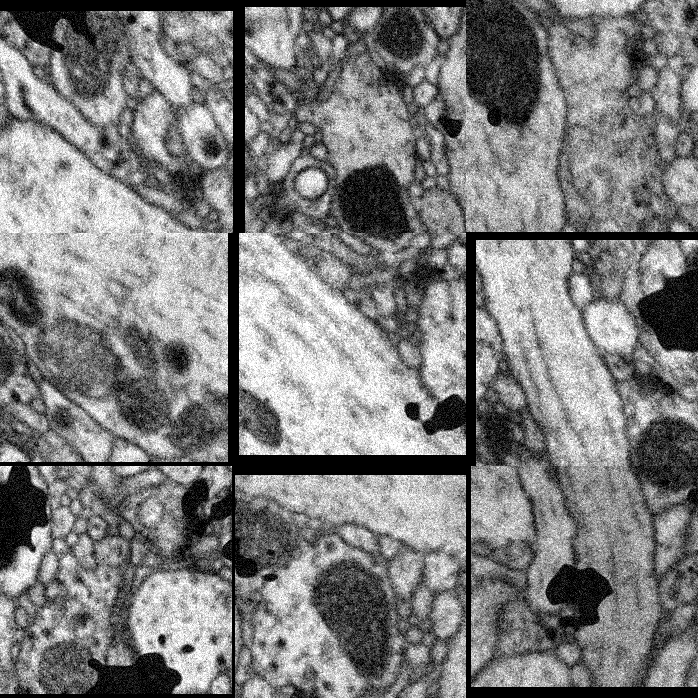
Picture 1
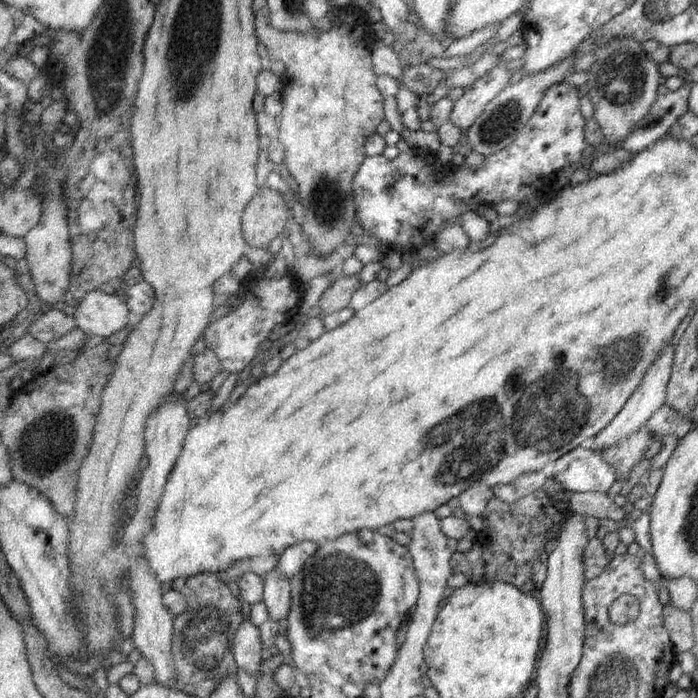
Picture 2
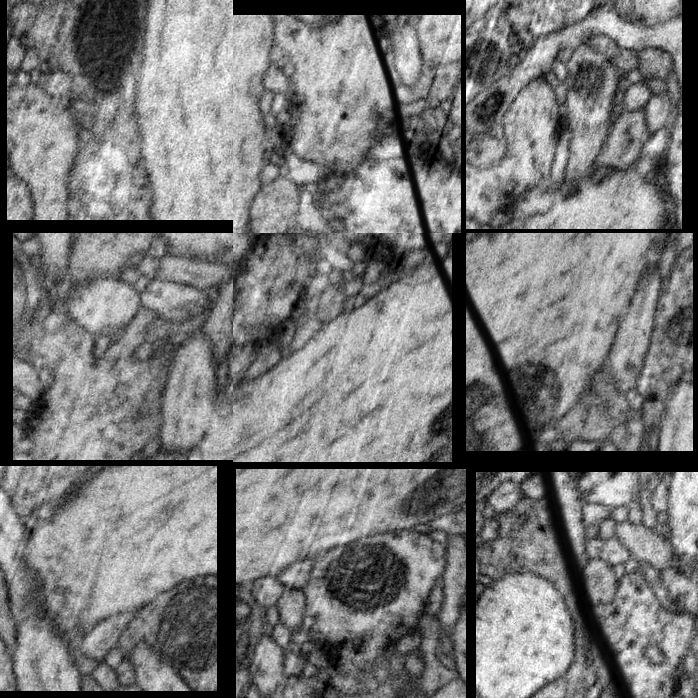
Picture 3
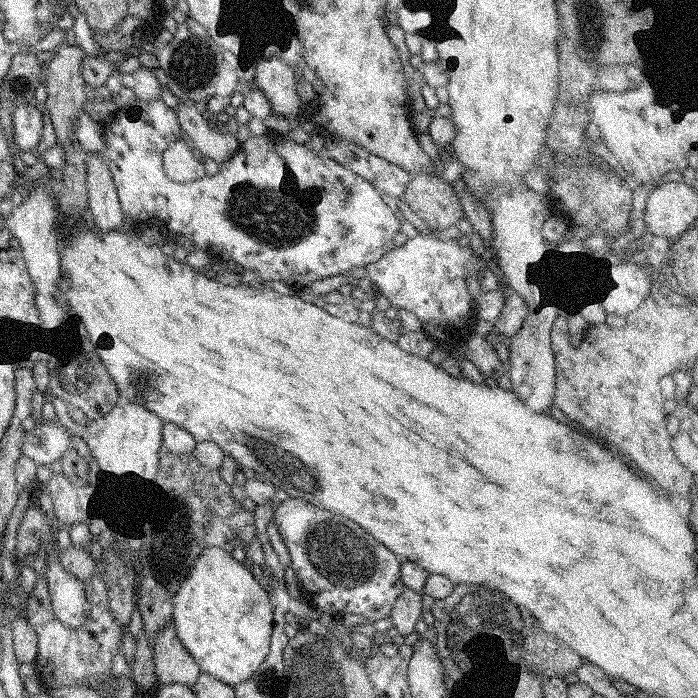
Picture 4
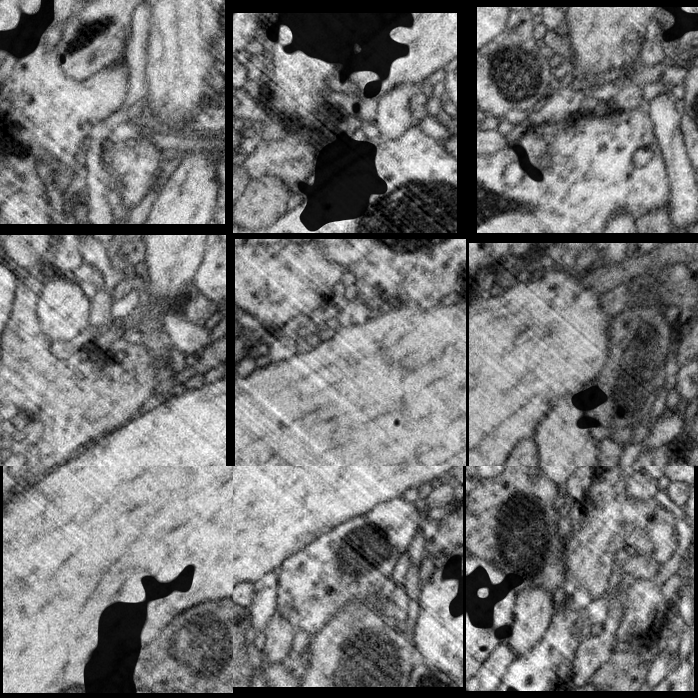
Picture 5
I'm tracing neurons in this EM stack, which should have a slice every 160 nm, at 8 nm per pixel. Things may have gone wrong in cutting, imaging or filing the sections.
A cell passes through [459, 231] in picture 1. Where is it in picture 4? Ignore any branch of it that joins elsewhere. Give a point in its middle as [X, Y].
[431, 199]

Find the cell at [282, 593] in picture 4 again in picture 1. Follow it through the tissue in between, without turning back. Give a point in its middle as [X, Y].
[257, 697]

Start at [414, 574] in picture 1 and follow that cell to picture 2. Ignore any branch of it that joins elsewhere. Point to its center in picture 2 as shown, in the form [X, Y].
[278, 588]

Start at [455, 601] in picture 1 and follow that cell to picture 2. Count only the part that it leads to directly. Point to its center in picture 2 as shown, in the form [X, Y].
[249, 644]

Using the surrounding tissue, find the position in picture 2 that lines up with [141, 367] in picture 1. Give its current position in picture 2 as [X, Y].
[559, 369]

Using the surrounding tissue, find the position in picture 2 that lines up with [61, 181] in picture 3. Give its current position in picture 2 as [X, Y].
[65, 199]

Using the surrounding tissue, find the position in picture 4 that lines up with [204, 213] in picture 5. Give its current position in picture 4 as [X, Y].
[488, 217]

